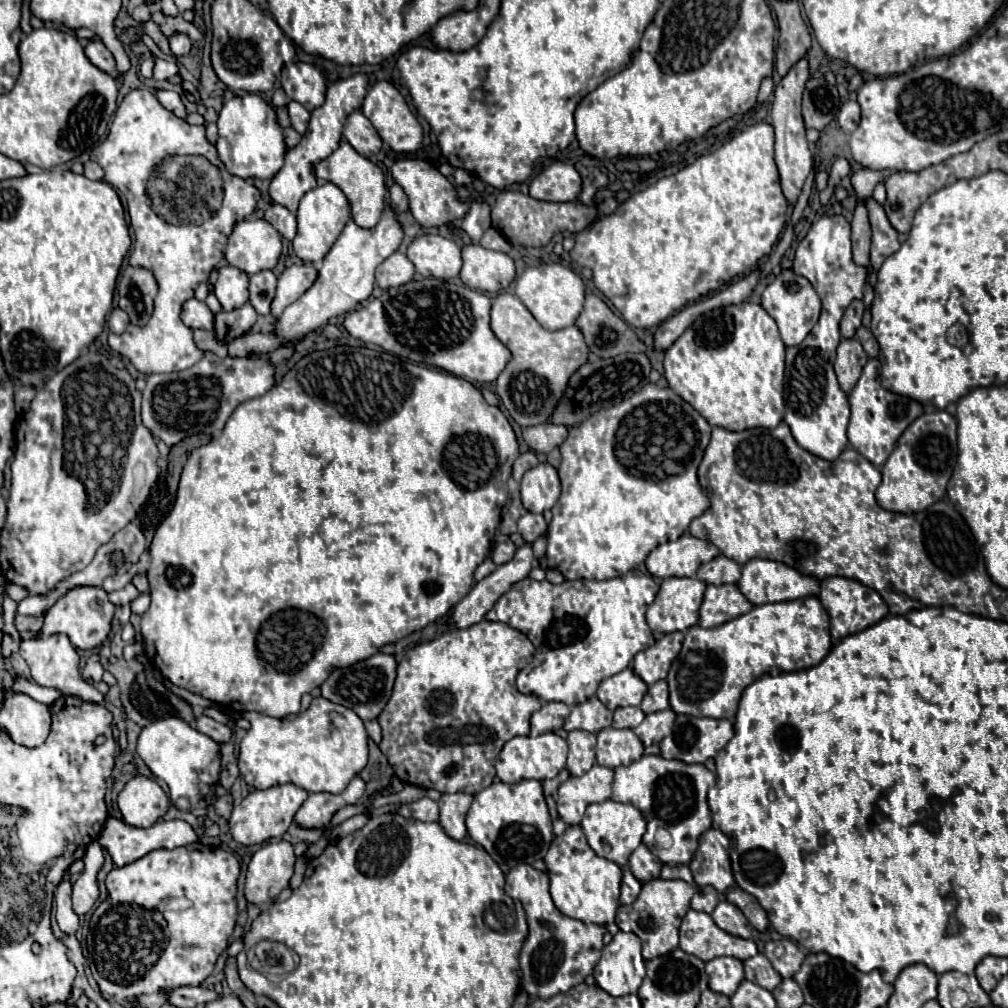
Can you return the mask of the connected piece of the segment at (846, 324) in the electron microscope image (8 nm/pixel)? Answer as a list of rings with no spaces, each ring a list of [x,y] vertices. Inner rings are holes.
[[[853,301],[847,309],[845,309],[845,315],[841,319],[841,337],[853,337],[855,335],[855,329],[861,325],[861,319],[863,319],[863,301]]]

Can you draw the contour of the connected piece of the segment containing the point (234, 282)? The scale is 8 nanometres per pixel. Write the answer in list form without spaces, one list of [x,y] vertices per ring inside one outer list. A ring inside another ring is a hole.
[[[229,265],[219,269],[219,279],[213,285],[213,293],[219,299],[223,311],[233,311],[247,303],[249,299],[247,285],[249,285],[249,277],[243,271]]]

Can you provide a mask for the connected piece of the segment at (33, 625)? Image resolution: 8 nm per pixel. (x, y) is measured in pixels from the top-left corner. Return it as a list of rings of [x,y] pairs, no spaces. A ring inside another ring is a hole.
[[[17,615],[15,617],[15,625],[17,629],[23,633],[23,631],[33,631],[33,633],[39,633],[41,631],[41,625],[43,625],[43,619],[41,617],[25,617],[25,615]]]

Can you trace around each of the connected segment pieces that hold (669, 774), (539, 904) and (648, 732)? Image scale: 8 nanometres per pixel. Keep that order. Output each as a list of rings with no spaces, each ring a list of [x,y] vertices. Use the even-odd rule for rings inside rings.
[[[643,755],[627,767],[615,769],[613,781],[613,801],[629,803],[637,807],[645,821],[647,833],[643,835],[645,845],[655,847],[657,827],[669,831],[671,847],[651,849],[665,865],[687,865],[697,849],[697,839],[703,831],[711,827],[711,811],[707,805],[707,791],[715,785],[715,775],[705,765],[687,765],[683,761],[667,761],[661,755]]]
[[[523,863],[523,865],[513,867],[507,875],[505,891],[512,899],[521,901],[525,915],[527,915],[527,925],[529,925],[529,935],[519,955],[519,963],[523,971],[521,987],[531,997],[549,999],[549,997],[555,997],[557,993],[567,993],[571,987],[583,983],[583,979],[591,975],[593,967],[599,961],[599,955],[603,949],[605,927],[585,925],[577,919],[565,917],[553,905],[553,899],[549,895],[547,873],[537,871],[531,865]]]
[[[671,709],[657,711],[651,715],[645,715],[645,721],[635,729],[635,733],[639,735],[645,747],[657,745],[661,743],[663,737],[667,737],[673,731],[673,721],[675,721],[675,713]]]

